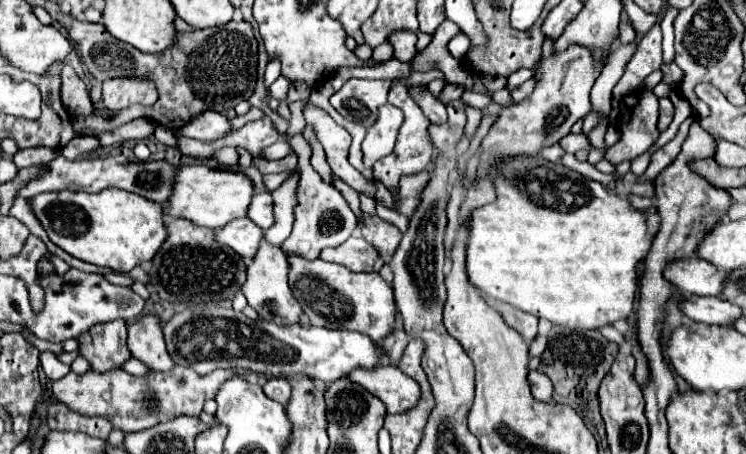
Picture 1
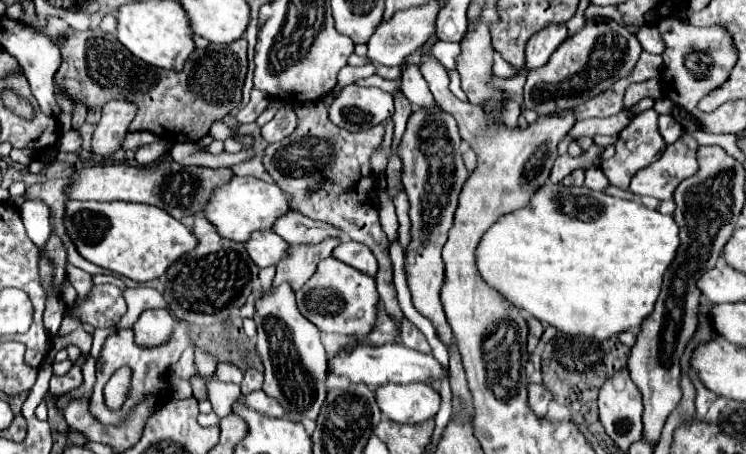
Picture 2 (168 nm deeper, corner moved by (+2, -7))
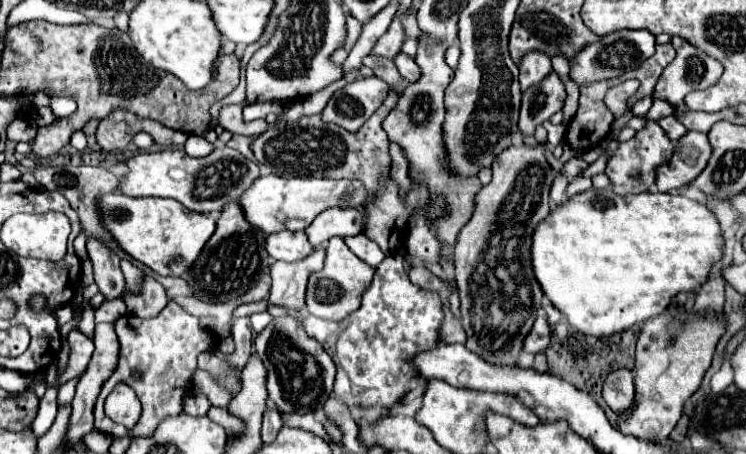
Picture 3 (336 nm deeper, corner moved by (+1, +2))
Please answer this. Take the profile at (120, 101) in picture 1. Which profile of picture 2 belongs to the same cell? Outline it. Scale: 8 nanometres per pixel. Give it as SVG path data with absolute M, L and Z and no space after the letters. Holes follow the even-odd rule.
M109 101L101 109L101 121L93 133L93 153L111 155L119 149L127 135L127 127L137 113L137 105L129 101Z

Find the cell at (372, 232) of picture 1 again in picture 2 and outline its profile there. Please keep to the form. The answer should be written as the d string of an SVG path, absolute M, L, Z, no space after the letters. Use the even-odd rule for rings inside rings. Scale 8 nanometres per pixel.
M305 103L295 107L297 127L295 131L279 143L267 147L263 165L273 181L287 191L289 207L299 211L309 219L317 219L329 223L333 227L341 227L343 235L349 239L367 245L379 261L379 271L375 275L377 291L381 303L385 303L385 311L397 315L397 323L403 319L403 311L397 301L397 291L393 285L393 265L389 259L389 239L379 223L379 213L369 203L373 193L373 173L369 167L369 157L373 149L383 139L383 125L371 127L361 133L349 133L345 129L329 123L323 103Z

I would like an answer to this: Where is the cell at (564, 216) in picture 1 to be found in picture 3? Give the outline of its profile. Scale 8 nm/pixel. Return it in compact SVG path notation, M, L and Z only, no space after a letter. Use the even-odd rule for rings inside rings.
M586 190L574 198L568 198L564 204L556 206L550 216L540 222L540 226L534 232L534 244L532 244L532 264L534 264L534 274L544 290L544 294L548 296L548 300L570 320L570 324L586 334L586 336L612 336L616 332L622 332L634 324L640 324L648 318L660 316L662 312L668 310L668 304L672 302L672 298L678 292L690 292L690 290L698 290L706 280L708 274L712 270L712 266L722 258L722 250L724 250L724 238L720 232L720 224L714 212L710 212L704 204L698 204L686 196L674 196L674 194L628 194L628 196L616 196L612 190Z

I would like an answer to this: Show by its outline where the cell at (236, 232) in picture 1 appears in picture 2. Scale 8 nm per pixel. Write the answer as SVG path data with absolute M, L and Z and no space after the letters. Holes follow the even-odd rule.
M255 231L255 235L245 241L245 251L253 259L253 263L257 263L257 267L277 263L285 257L287 247L289 245L273 231Z

